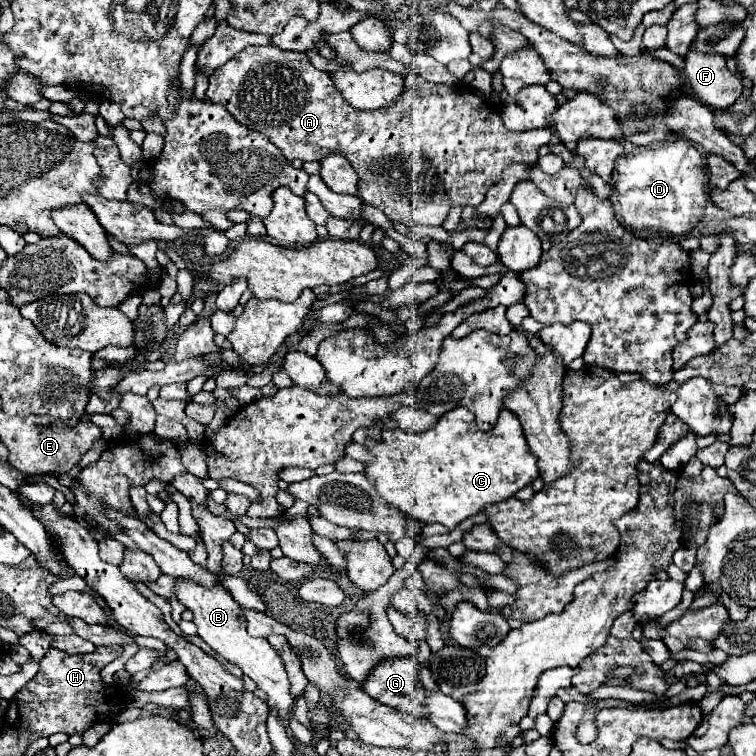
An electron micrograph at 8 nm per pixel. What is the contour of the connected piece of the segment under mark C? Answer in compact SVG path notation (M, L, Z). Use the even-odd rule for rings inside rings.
M455 408L443 414L439 422L425 432L383 430L383 440L383 444L365 444L377 456L373 464L367 464L365 474L375 480L379 494L383 494L387 502L425 524L439 522L453 530L459 522L475 516L485 506L511 498L517 490L525 488L535 480L535 476L539 476L537 458L529 452L529 446L521 436L521 426L509 410L503 410L503 414L499 416L499 426L495 426L491 434L477 430L473 412L469 412L467 408Z

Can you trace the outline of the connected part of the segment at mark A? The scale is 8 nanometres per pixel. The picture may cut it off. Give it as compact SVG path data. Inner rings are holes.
M273 44L247 46L215 70L209 78L207 98L223 104L239 124L267 136L289 162L295 158L321 162L327 154L345 154L359 174L359 196L363 196L367 204L381 208L389 220L407 222L407 226L433 226L433 218L447 218L449 208L457 202L477 206L483 202L487 190L501 180L509 164L535 164L539 148L551 138L549 128L529 132L507 130L501 114L471 88L435 84L423 78L419 78L413 88L405 90L391 106L359 112L339 94L331 74L317 70L307 54L279 50Z

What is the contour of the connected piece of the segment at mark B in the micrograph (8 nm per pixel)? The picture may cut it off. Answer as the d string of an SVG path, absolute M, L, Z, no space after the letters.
M187 578L177 580L175 592L179 602L185 608L193 610L193 622L199 628L197 634L227 662L237 664L245 672L245 676L249 676L257 684L257 688L261 688L267 694L267 704L271 708L277 708L281 722L285 724L285 728L289 728L291 720L295 718L295 696L291 694L291 684L283 660L279 658L279 652L265 638L253 638L247 634L243 626L243 618L239 618L239 606L231 598L231 594L223 586L215 586L207 590Z

